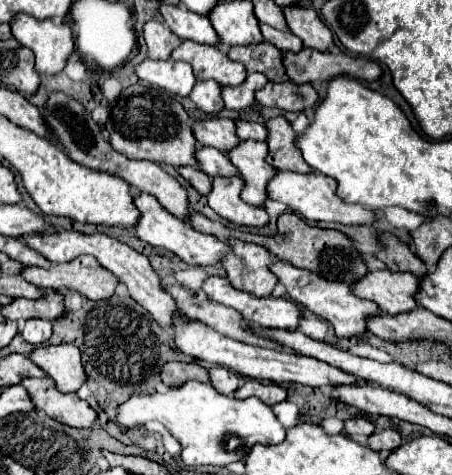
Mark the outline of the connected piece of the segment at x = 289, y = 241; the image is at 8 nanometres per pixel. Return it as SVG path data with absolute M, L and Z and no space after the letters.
M193 212L189 216L189 224L195 230L211 234L211 236L215 236L219 240L239 238L243 242L259 244L259 246L267 248L279 260L287 260L287 262L291 262L297 268L305 268L305 270L317 272L319 276L325 276L329 280L341 280L341 282L345 282L349 286L353 286L353 282L367 272L367 266L365 266L361 254L353 248L353 242L345 234L335 232L335 230L311 228L297 214L291 214L291 212L285 212L285 214L279 216L279 220L277 220L277 234L275 236L261 236L261 234L251 234L251 232L239 232L235 228L229 228L229 226L221 224L221 222L213 222L213 220L205 218L199 212Z

